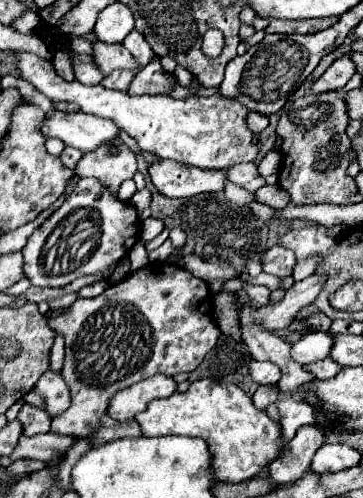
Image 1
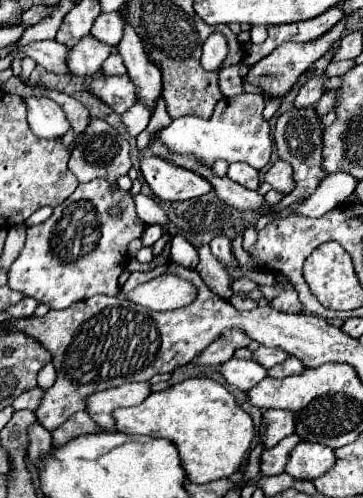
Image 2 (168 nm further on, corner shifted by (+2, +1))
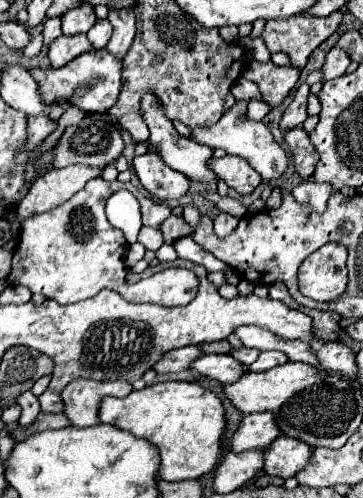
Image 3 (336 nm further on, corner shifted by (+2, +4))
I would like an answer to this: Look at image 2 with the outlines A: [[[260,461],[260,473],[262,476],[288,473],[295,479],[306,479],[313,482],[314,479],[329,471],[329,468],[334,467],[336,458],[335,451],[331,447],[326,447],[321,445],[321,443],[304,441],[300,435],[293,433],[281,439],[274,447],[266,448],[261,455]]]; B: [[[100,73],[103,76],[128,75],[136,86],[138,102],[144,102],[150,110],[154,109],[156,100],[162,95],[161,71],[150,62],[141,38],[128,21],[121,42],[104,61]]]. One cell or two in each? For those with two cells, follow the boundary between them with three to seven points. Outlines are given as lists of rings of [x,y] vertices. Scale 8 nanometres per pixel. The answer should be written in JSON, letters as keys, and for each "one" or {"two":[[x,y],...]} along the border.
{"A":{"two":[[303,440],[289,453],[288,460],[284,466],[284,472]]},"B":{"two":[[116,47],[126,69],[126,74]]}}

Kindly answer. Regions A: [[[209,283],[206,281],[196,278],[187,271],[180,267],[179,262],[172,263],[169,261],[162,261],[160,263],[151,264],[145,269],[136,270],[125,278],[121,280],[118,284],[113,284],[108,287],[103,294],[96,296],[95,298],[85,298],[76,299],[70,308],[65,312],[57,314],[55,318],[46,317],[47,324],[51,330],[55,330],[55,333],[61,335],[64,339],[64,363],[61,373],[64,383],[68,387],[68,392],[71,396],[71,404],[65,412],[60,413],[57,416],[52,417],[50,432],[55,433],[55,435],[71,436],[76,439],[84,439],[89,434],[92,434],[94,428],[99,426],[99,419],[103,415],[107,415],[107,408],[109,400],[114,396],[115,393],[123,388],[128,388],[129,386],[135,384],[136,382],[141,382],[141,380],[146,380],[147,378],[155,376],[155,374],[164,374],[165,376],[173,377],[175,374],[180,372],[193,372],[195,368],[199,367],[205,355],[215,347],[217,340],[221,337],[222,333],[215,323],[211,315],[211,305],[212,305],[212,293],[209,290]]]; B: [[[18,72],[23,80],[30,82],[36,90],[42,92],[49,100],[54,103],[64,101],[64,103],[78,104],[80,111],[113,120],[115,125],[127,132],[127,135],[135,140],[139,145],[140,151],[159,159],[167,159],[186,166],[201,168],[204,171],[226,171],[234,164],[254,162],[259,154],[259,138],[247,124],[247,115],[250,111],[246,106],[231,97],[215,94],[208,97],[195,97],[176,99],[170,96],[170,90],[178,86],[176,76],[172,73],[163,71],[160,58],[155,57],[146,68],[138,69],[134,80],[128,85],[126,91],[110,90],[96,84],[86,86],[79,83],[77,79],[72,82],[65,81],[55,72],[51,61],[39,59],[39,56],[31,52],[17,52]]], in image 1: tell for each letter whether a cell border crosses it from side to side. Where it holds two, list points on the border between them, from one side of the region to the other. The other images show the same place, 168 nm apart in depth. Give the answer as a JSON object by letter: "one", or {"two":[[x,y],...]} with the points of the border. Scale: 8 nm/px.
{"A":"one","B":{"two":[[126,90],[130,95],[169,95]]}}

